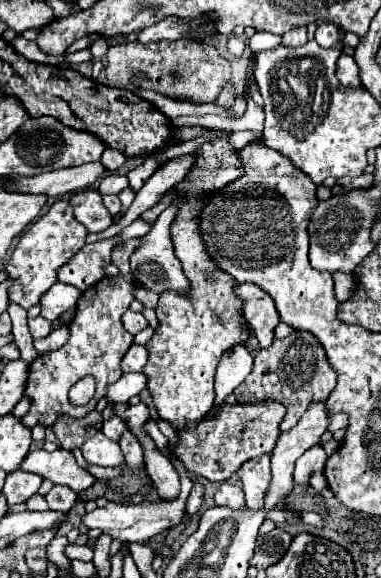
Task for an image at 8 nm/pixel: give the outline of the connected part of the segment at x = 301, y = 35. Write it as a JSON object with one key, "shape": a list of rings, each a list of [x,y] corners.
{"shape":[[[293,28],[283,34],[283,44],[285,46],[303,46],[307,42],[307,30],[305,28]]]}

